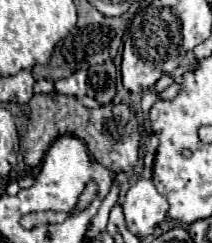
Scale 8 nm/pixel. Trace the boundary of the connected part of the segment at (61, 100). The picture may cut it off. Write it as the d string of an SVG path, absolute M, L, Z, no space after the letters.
M49 92L49 94L35 94L29 100L29 108L31 108L31 116L29 116L29 124L27 124L27 136L25 136L25 142L21 148L23 160L27 166L37 168L41 164L47 148L53 144L53 118L55 118L57 134L73 134L73 136L81 138L87 144L93 158L99 164L103 164L107 170L117 172L117 174L127 172L137 162L137 146L139 146L141 134L139 134L137 118L129 110L129 106L109 104L109 106L91 110L91 108L85 108L83 104L79 104L79 100L73 96Z

